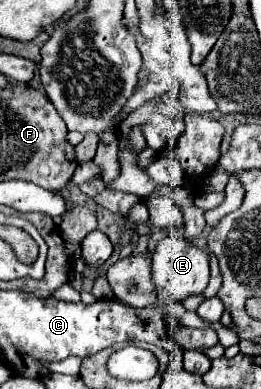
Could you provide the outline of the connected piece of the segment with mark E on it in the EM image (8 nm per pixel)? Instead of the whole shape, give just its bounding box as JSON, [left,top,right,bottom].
[151,231,209,303]

